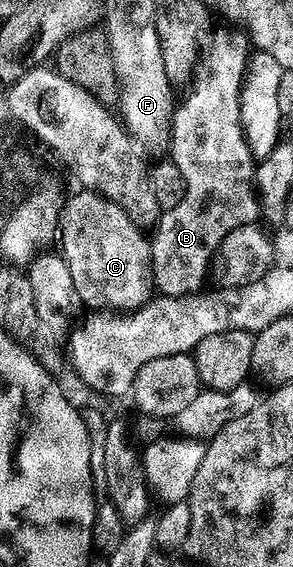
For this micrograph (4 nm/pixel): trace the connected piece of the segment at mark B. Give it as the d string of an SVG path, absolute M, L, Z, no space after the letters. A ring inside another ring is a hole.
M224 27L203 42L196 72L187 86L184 102L172 110L172 129L168 138L170 160L184 180L184 194L173 209L164 209L150 233L150 276L157 294L166 297L186 297L195 294L203 283L203 273L209 268L216 249L240 225L257 220L257 200L254 198L254 158L244 140L240 123L240 91L250 56L250 42L241 30Z

